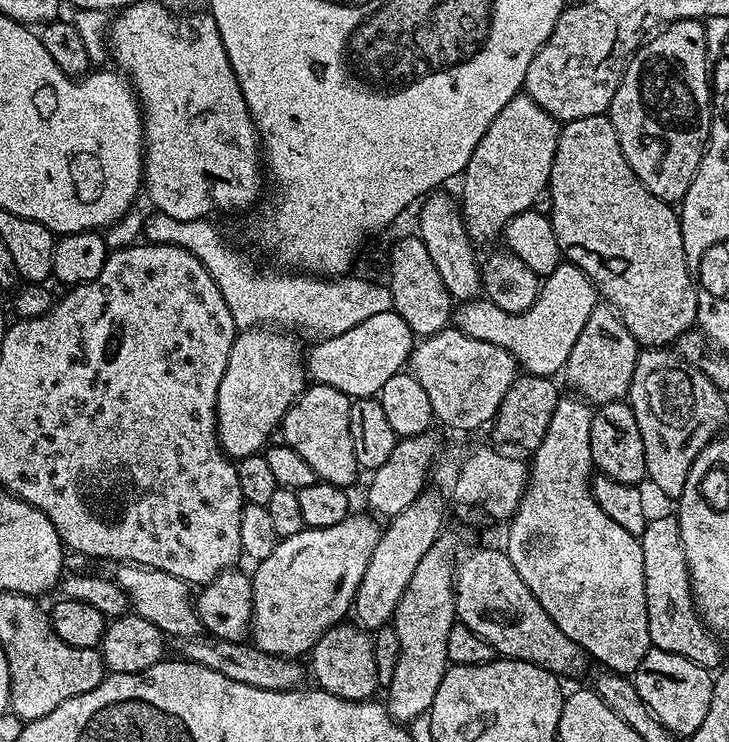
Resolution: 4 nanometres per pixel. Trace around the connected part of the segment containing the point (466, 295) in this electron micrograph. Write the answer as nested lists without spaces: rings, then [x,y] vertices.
[[[437,190],[429,192],[427,196],[419,201],[420,208],[420,229],[418,235],[426,246],[430,259],[438,269],[442,277],[442,283],[452,296],[453,301],[467,302],[475,300],[481,295],[481,261],[476,260],[477,249],[474,241],[468,236],[464,225],[464,213],[460,211],[457,197],[452,196],[448,190]]]

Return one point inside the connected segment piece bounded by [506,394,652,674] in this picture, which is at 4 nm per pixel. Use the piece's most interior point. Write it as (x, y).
(586, 572)

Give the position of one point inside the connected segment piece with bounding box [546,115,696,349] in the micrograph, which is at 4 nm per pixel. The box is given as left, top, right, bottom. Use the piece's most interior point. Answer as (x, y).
(628, 242)

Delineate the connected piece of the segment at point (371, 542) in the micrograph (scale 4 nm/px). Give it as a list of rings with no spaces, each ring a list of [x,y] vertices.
[[[349,514],[345,520],[338,522],[338,526],[305,527],[298,534],[277,539],[270,558],[259,561],[255,565],[256,572],[251,573],[251,643],[266,654],[304,658],[311,653],[318,638],[326,634],[326,630],[341,623],[349,615],[352,600],[362,582],[362,574],[366,574],[366,566],[370,566],[370,554],[374,554],[382,533],[381,525],[376,525],[376,520],[371,515],[368,516]]]

